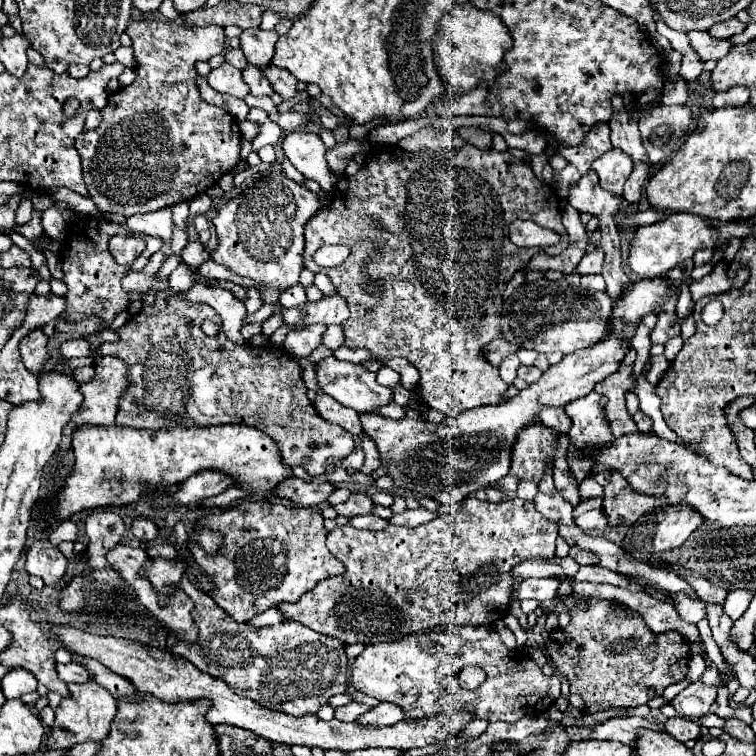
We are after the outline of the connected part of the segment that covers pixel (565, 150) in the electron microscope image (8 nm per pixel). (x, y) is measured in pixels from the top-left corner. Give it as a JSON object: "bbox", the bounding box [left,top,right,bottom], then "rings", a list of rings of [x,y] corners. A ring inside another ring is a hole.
{"bbox":[556,124,610,174],"rings":[[[596,124],[586,132],[586,138],[578,146],[564,146],[560,144],[556,148],[556,154],[564,156],[572,166],[578,168],[580,174],[588,172],[588,164],[592,164],[600,154],[610,150],[610,130],[608,126]]]}

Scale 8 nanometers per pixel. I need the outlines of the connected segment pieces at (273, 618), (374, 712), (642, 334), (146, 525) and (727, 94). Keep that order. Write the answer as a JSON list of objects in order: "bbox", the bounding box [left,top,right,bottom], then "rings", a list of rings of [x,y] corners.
[{"bbox":[250,608,284,628],"rings":[[[270,608],[268,612],[262,612],[262,616],[254,618],[254,622],[250,622],[250,624],[256,626],[256,628],[262,628],[262,626],[266,626],[266,624],[278,624],[278,622],[284,622],[282,612],[280,612],[278,608]]]},{"bbox":[358,702,404,726],"rings":[[[382,702],[376,708],[372,708],[368,714],[360,716],[358,722],[360,724],[370,724],[370,726],[390,726],[390,724],[400,722],[402,718],[404,718],[404,710],[402,708],[398,708],[396,704]]]},{"bbox":[632,324,652,370],"rings":[[[644,324],[638,326],[638,330],[636,330],[634,338],[632,338],[632,348],[638,352],[636,366],[638,366],[638,370],[642,370],[644,362],[650,356],[650,348],[652,348],[652,344],[650,344],[650,328],[646,328]]]},{"bbox":[132,516,158,542],"rings":[[[140,516],[140,518],[134,518],[132,520],[132,534],[136,538],[140,538],[142,542],[148,542],[148,540],[154,540],[156,538],[158,528],[156,528],[156,524],[150,518]]]},{"bbox":[712,86,748,108],"rings":[[[734,86],[724,92],[716,92],[712,106],[714,108],[724,108],[724,106],[744,106],[748,102],[748,90],[746,86]]]}]

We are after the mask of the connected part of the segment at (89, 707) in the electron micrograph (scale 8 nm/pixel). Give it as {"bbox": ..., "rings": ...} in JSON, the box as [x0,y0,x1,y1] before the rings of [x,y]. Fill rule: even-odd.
{"bbox":[48,680,118,750],"rings":[[[94,680],[86,684],[68,684],[68,690],[70,697],[62,700],[62,704],[56,708],[56,720],[52,726],[52,734],[48,736],[48,744],[52,748],[64,750],[86,740],[104,740],[110,732],[110,722],[118,708],[116,698],[106,694],[106,690],[102,690],[102,686],[98,686]]]}

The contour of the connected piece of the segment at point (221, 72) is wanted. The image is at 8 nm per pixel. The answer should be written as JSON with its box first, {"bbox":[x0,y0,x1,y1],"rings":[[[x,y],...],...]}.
{"bbox":[208,62,248,98],"rings":[[[222,62],[218,68],[212,68],[208,74],[208,84],[222,94],[230,94],[234,98],[246,98],[248,86],[240,76],[240,70],[228,62]]]}

